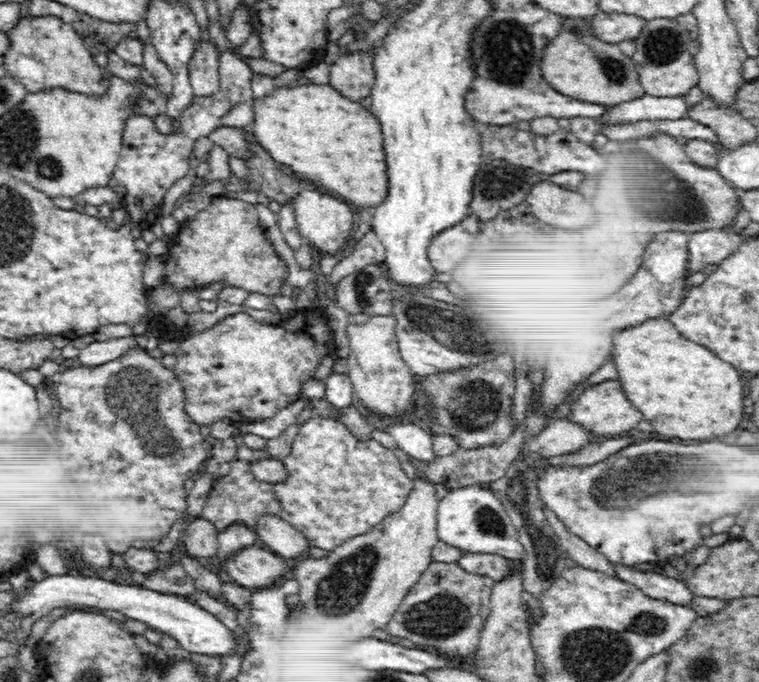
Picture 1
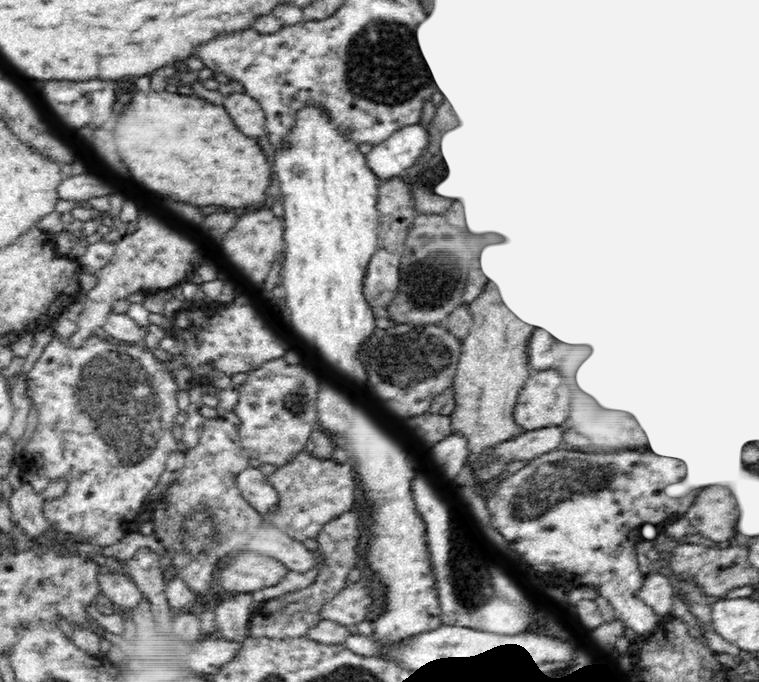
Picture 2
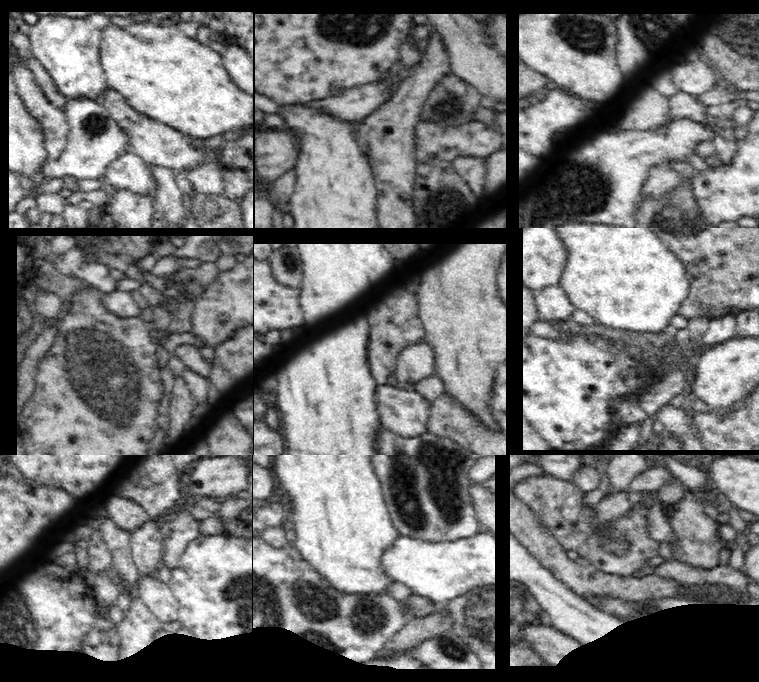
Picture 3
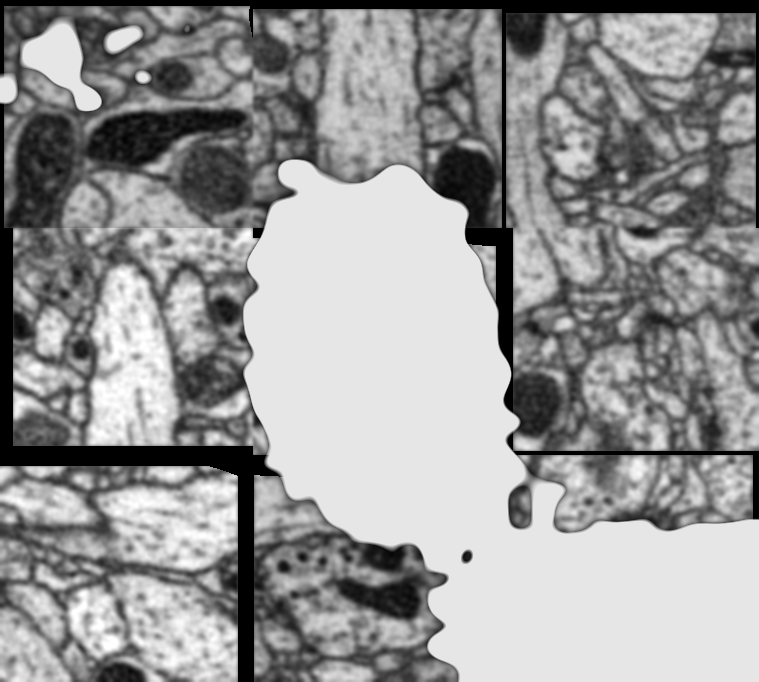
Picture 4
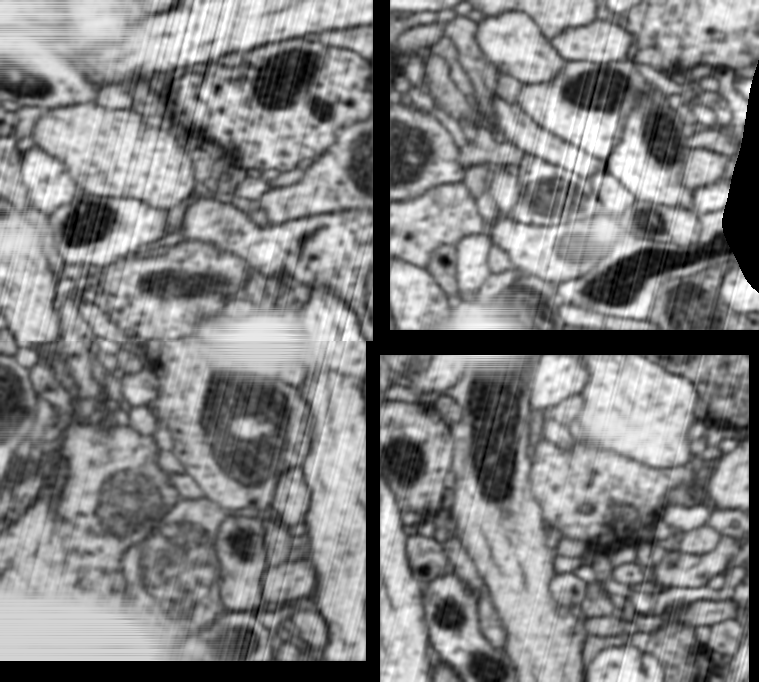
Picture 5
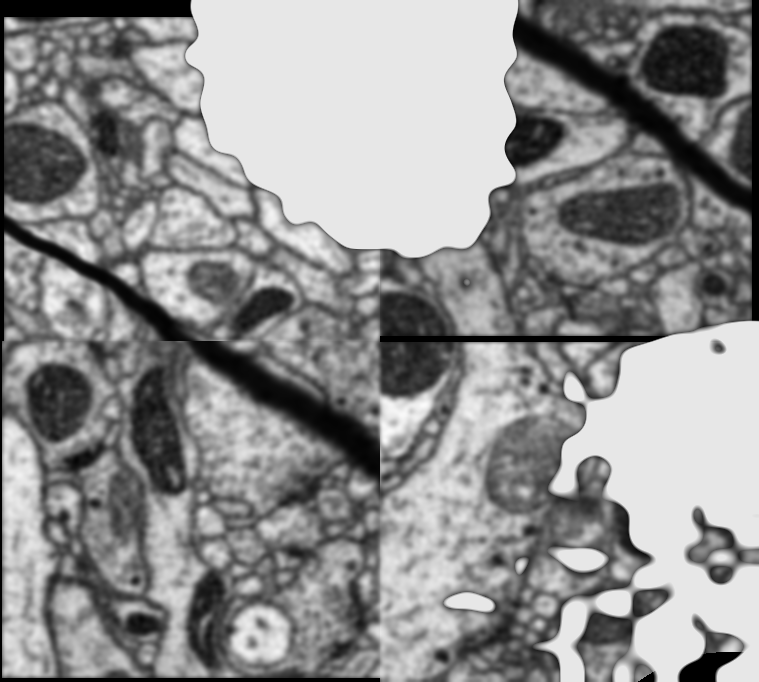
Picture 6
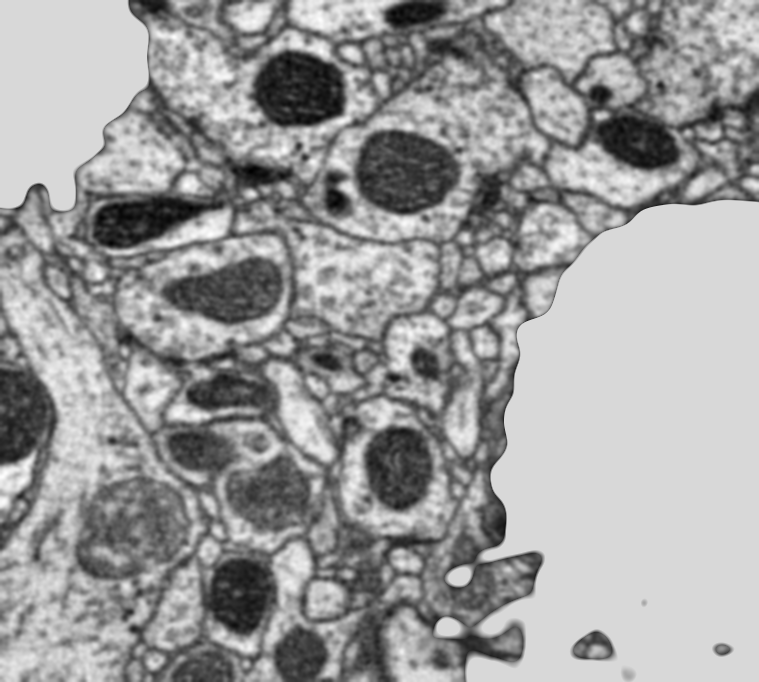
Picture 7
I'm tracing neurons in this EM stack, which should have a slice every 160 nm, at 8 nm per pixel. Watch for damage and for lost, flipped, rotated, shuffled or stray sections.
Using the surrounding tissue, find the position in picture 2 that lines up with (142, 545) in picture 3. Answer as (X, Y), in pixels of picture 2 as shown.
(187, 642)

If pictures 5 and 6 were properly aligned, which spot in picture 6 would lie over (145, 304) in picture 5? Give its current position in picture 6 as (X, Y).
(561, 234)

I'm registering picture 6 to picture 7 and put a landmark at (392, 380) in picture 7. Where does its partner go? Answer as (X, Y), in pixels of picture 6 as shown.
(49, 331)

